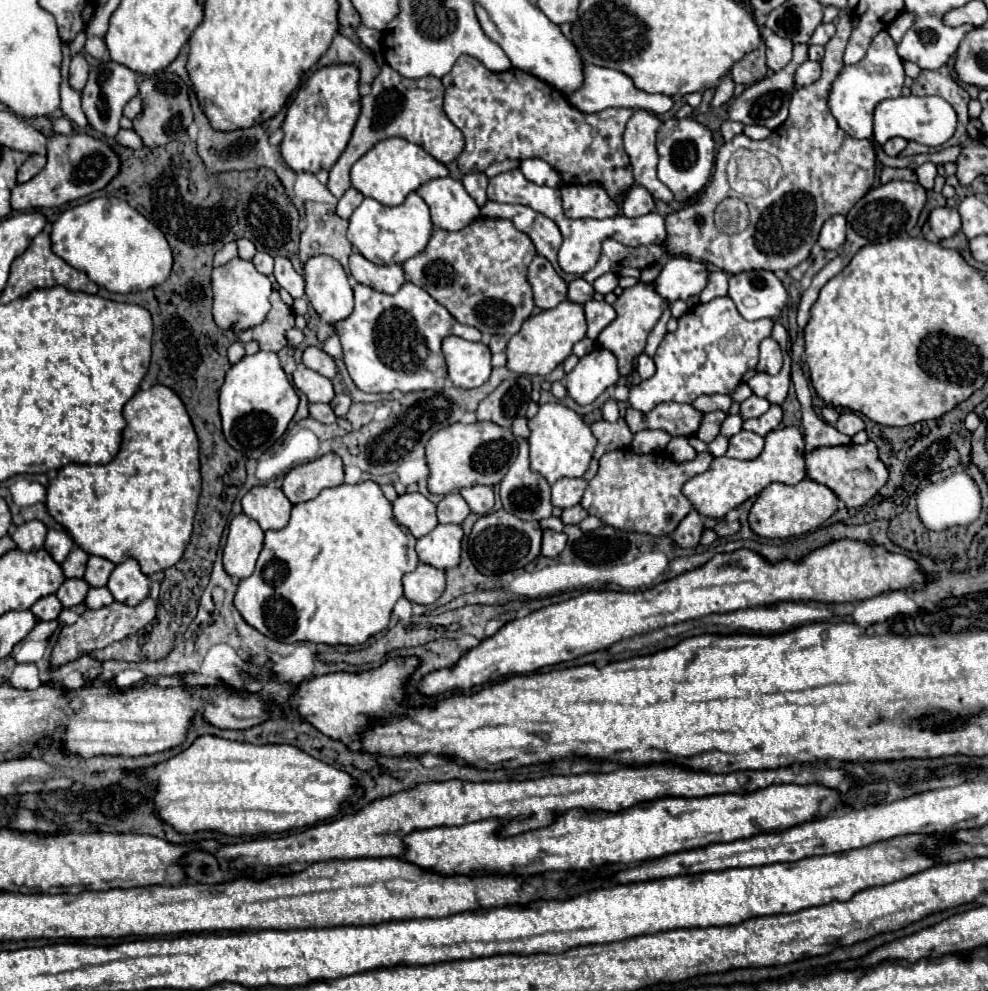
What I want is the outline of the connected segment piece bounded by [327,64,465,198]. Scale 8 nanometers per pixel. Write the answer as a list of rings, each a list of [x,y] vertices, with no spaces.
[[[385,64],[373,82],[371,94],[361,98],[361,114],[353,128],[353,136],[345,152],[329,170],[329,182],[327,182],[329,192],[335,198],[341,198],[345,190],[351,188],[351,180],[349,180],[351,166],[383,138],[393,138],[393,136],[405,138],[427,150],[439,162],[443,164],[453,162],[463,152],[465,142],[461,130],[447,118],[443,110],[443,96],[445,96],[445,88],[439,78],[425,76],[419,80],[409,80]]]

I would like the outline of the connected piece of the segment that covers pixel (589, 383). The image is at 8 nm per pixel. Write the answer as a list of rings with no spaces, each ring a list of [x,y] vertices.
[[[597,348],[583,356],[579,364],[565,376],[565,388],[579,406],[587,406],[603,390],[617,384],[619,378],[617,358],[609,350]]]

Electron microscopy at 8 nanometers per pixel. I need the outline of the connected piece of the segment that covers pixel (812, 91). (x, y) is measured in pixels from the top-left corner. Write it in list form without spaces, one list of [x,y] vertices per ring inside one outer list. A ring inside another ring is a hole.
[[[841,12],[839,18],[837,34],[825,44],[821,78],[815,84],[795,90],[789,118],[765,140],[755,142],[745,134],[739,134],[731,142],[723,144],[715,160],[715,174],[701,198],[695,204],[665,216],[665,244],[669,254],[687,254],[695,260],[713,264],[727,274],[739,274],[747,270],[791,270],[809,256],[823,222],[835,214],[845,216],[851,206],[855,206],[855,202],[859,202],[871,190],[877,172],[871,140],[855,140],[853,136],[847,136],[847,132],[839,128],[825,102],[831,82],[843,68],[843,52],[851,34],[849,14]],[[739,148],[765,150],[781,162],[781,178],[777,186],[765,196],[741,196],[729,186],[725,168],[731,154]],[[729,196],[743,198],[751,212],[749,226],[741,234],[733,236],[719,232],[713,224],[713,212],[717,204]]]

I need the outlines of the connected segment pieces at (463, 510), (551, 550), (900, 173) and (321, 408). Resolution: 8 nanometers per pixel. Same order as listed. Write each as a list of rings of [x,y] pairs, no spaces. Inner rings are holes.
[[[459,492],[443,496],[443,500],[437,504],[439,524],[461,524],[469,516],[469,512],[471,510]]]
[[[545,530],[543,532],[543,544],[541,544],[541,554],[555,558],[561,554],[561,550],[565,548],[567,536],[563,532],[553,532],[553,530]]]
[[[881,168],[879,180],[881,180],[881,184],[887,184],[891,180],[909,180],[909,182],[915,182],[915,172],[909,170],[909,168]]]
[[[309,404],[309,416],[323,424],[333,424],[337,420],[329,404]]]

